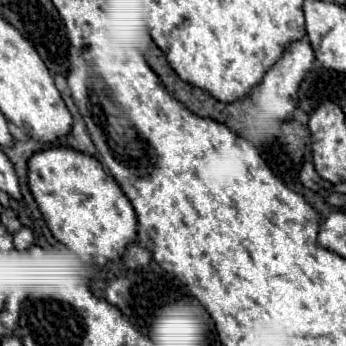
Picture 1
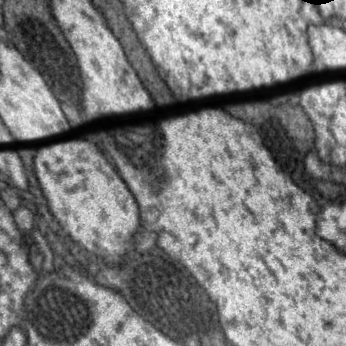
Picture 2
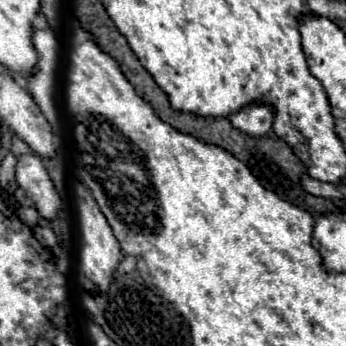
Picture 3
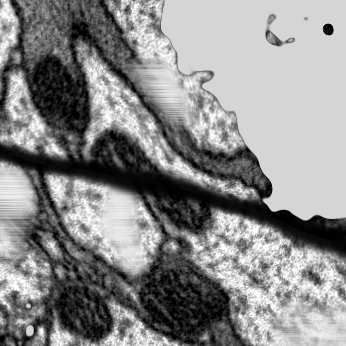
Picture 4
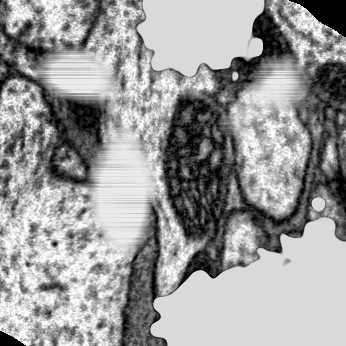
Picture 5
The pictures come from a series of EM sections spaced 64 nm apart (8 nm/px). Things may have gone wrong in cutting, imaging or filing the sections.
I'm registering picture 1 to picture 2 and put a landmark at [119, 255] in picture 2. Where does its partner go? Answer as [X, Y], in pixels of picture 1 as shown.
[120, 273]

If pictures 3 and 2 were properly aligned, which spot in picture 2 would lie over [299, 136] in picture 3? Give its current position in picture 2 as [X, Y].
[319, 110]

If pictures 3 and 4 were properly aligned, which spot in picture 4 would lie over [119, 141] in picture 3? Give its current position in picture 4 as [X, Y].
[135, 164]

